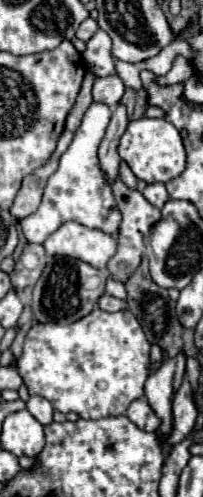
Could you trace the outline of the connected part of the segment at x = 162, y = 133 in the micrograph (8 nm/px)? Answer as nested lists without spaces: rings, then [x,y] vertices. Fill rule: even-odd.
[[[166,119],[130,121],[124,137],[120,139],[120,157],[130,165],[132,173],[146,183],[168,183],[186,169],[186,153],[178,129]]]

